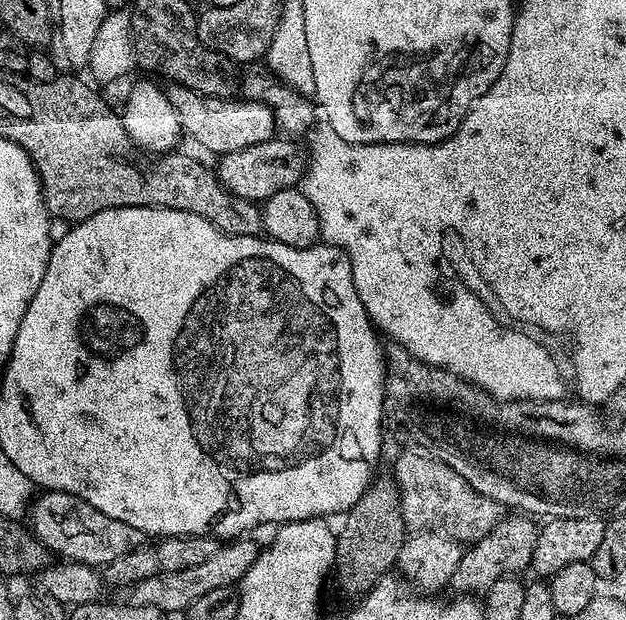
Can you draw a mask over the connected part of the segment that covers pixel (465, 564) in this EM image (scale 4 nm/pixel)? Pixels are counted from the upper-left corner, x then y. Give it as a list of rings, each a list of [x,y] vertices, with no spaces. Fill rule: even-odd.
[[[508,515],[505,516],[502,520],[500,520],[499,523],[496,524],[496,526],[490,531],[490,535],[486,535],[482,539],[478,539],[477,541],[471,542],[465,548],[464,554],[462,555],[462,559],[458,563],[458,571],[454,571],[454,575],[452,576],[452,580],[450,582],[451,588],[456,588],[455,591],[457,594],[460,595],[484,595],[487,594],[488,589],[493,585],[494,583],[498,583],[498,579],[502,579],[503,577],[511,577],[513,575],[520,575],[523,574],[523,569],[527,570],[529,566],[532,564],[532,560],[534,559],[534,547],[538,547],[538,535],[540,534],[540,525],[537,524],[535,520],[531,516],[528,515]]]

